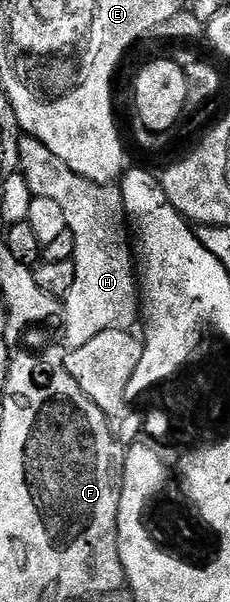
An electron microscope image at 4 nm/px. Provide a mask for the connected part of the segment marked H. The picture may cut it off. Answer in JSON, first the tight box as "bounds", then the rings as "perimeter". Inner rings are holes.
{"bounds":[19,136,141,350],"perimeter":[[[26,136],[21,140],[19,170],[34,197],[54,200],[60,208],[65,208],[65,224],[75,233],[73,261],[77,277],[73,279],[73,288],[69,288],[61,300],[62,341],[70,349],[76,350],[106,330],[134,327],[135,317],[141,314],[141,290],[137,285],[136,263],[135,266],[131,263],[129,223],[118,185],[94,182],[73,172],[73,168],[69,168],[61,156],[53,156],[53,152],[49,152],[41,140]]]}

